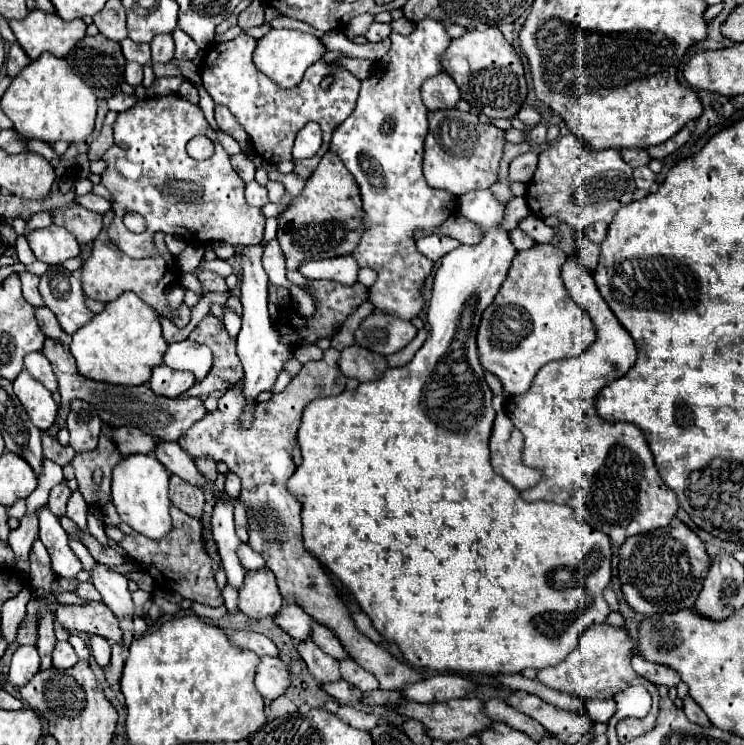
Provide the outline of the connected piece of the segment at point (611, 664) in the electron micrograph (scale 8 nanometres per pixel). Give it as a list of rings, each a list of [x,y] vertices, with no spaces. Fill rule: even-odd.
[[[606,621],[598,623],[594,627],[588,627],[586,631],[582,631],[580,641],[576,645],[576,649],[572,653],[568,653],[568,657],[554,665],[554,667],[544,667],[538,671],[538,681],[558,689],[558,691],[566,691],[566,693],[576,693],[582,701],[586,701],[588,697],[596,697],[596,699],[610,699],[614,697],[618,691],[628,689],[630,685],[644,685],[650,693],[652,693],[652,711],[650,711],[650,727],[656,721],[658,715],[658,689],[654,683],[650,683],[648,679],[640,677],[632,665],[630,659],[634,655],[634,641],[628,637],[626,627],[612,627]]]

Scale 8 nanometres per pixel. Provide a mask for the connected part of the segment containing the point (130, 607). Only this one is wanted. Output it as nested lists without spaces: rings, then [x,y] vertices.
[[[96,563],[90,571],[94,587],[100,591],[104,603],[114,611],[118,619],[122,617],[134,617],[134,603],[130,597],[128,579],[116,571],[112,571],[108,565]]]

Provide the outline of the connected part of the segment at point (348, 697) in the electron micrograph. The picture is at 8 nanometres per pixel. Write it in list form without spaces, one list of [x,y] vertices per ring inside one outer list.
[[[338,679],[334,683],[324,683],[324,691],[330,693],[338,703],[348,705],[348,703],[356,703],[362,697],[362,691],[350,687],[350,683],[346,683],[344,679]]]

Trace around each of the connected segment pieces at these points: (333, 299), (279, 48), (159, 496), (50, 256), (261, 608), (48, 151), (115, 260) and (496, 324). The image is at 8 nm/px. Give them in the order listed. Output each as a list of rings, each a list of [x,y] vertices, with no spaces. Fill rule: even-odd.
[[[308,281],[308,287],[314,291],[316,297],[316,313],[312,317],[302,317],[298,315],[296,305],[290,301],[286,307],[278,309],[278,315],[274,319],[274,327],[278,327],[278,335],[282,335],[282,341],[288,347],[304,347],[304,345],[314,345],[318,339],[322,337],[332,337],[336,327],[340,323],[344,323],[344,319],[358,307],[358,303],[364,303],[368,299],[368,287],[364,287],[362,283],[354,283],[354,285],[342,285],[336,281]]]
[[[270,29],[262,39],[258,39],[256,51],[254,51],[254,65],[258,71],[262,71],[266,77],[276,81],[280,87],[296,87],[302,81],[304,71],[316,63],[326,53],[326,47],[318,43],[316,35],[302,33],[296,29]]]
[[[128,455],[122,459],[122,463],[118,463],[118,467],[114,467],[112,503],[118,509],[120,519],[148,539],[158,541],[172,529],[172,519],[168,513],[168,473],[154,455]]]
[[[50,225],[46,229],[36,229],[26,237],[28,237],[28,243],[30,243],[36,259],[44,261],[48,265],[56,265],[70,257],[80,255],[80,245],[74,239],[74,235],[58,225]]]
[[[268,567],[248,571],[246,583],[242,583],[242,591],[238,597],[238,609],[252,619],[262,619],[276,615],[280,607],[282,597],[278,593],[274,573]]]
[[[28,140],[26,144],[26,151],[32,151],[42,155],[48,161],[51,161],[58,157],[58,155],[53,150],[52,146],[49,144],[39,141],[39,140]]]
[[[108,211],[104,213],[104,229],[100,231],[98,239],[94,239],[94,245],[92,245],[92,255],[90,259],[82,265],[80,273],[82,273],[82,289],[84,289],[84,295],[94,299],[94,301],[102,301],[102,303],[110,303],[114,301],[116,297],[120,297],[124,291],[132,291],[136,293],[142,301],[146,301],[148,305],[152,305],[160,315],[168,317],[176,327],[186,327],[186,319],[190,321],[190,309],[182,303],[178,309],[170,309],[168,305],[168,299],[166,299],[166,289],[178,279],[176,271],[170,269],[170,263],[168,261],[174,261],[170,259],[170,251],[166,249],[164,245],[164,235],[156,235],[158,243],[156,243],[156,255],[150,257],[150,259],[130,259],[126,257],[114,243],[110,243],[106,237],[106,229],[112,221],[114,213]],[[166,251],[168,251],[168,259],[166,259]]]
[[[534,245],[526,251],[518,251],[514,257],[478,329],[478,359],[486,371],[498,375],[504,395],[528,391],[536,373],[546,363],[578,357],[596,339],[590,315],[570,299],[560,279],[560,265],[566,261],[566,253],[554,245]]]

